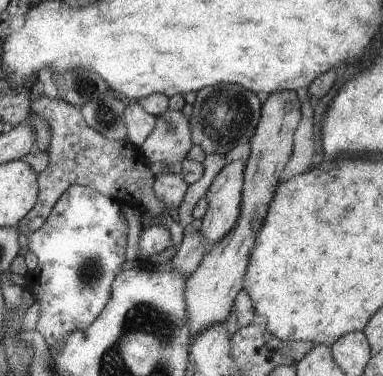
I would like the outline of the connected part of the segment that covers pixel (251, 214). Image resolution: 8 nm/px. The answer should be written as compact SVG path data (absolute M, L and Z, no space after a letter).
M277 91L260 104L259 121L250 139L251 153L244 169L243 204L241 215L232 231L205 254L201 265L189 276L185 285L185 305L188 306L189 329L194 339L211 325L224 323L233 310L239 291L245 289L243 279L248 275L249 256L256 247L257 233L268 216L269 204L276 195L281 173L285 171L292 152L293 134L301 121L301 103L296 91Z

